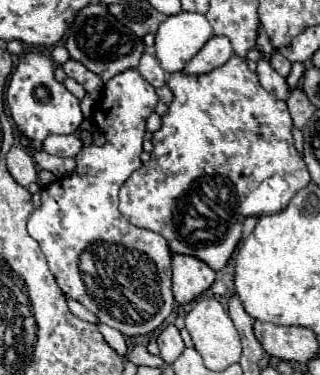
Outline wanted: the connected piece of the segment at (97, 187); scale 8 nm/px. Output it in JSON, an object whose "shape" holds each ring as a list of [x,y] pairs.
{"shape":[[[127,70],[119,76],[113,76],[105,84],[101,100],[101,108],[95,111],[93,119],[105,134],[107,142],[103,146],[83,148],[75,156],[77,166],[69,176],[61,176],[53,184],[41,188],[41,208],[33,210],[27,230],[39,242],[51,274],[67,296],[81,302],[99,318],[99,322],[119,330],[121,334],[145,336],[153,332],[173,310],[171,250],[163,236],[137,228],[121,216],[117,208],[117,194],[121,184],[143,164],[139,156],[143,152],[145,118],[155,110],[159,98],[155,88],[143,80],[137,70]]]}

